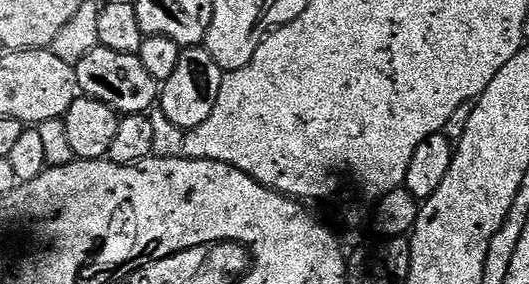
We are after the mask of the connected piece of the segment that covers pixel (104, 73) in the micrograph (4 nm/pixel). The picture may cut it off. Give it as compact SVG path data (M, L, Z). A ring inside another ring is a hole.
M99 45L97 48L93 48L93 52L81 56L81 60L74 63L74 67L77 84L79 85L79 94L85 98L101 100L101 104L109 104L109 108L113 108L116 114L120 116L148 113L158 103L161 84L157 80L153 80L153 76L149 76L149 71L145 69L145 64L141 64L138 54L113 52L113 48L105 48Z

